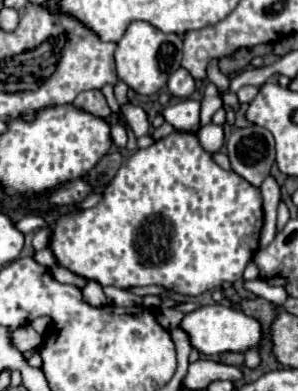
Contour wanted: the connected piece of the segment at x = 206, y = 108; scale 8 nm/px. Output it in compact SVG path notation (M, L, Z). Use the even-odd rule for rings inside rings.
M213 82L207 84L205 88L205 98L201 102L201 122L199 122L199 128L203 128L205 124L211 122L211 116L223 106L221 98L217 96L217 86Z

